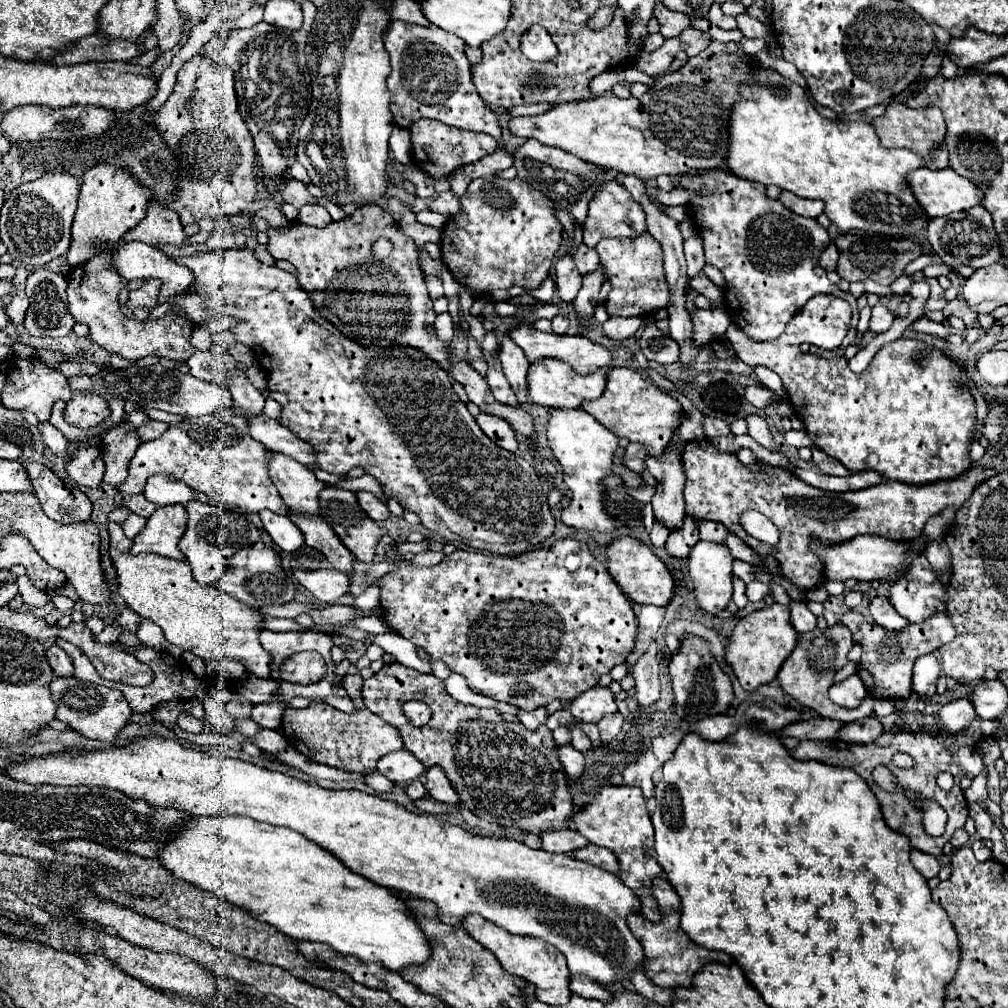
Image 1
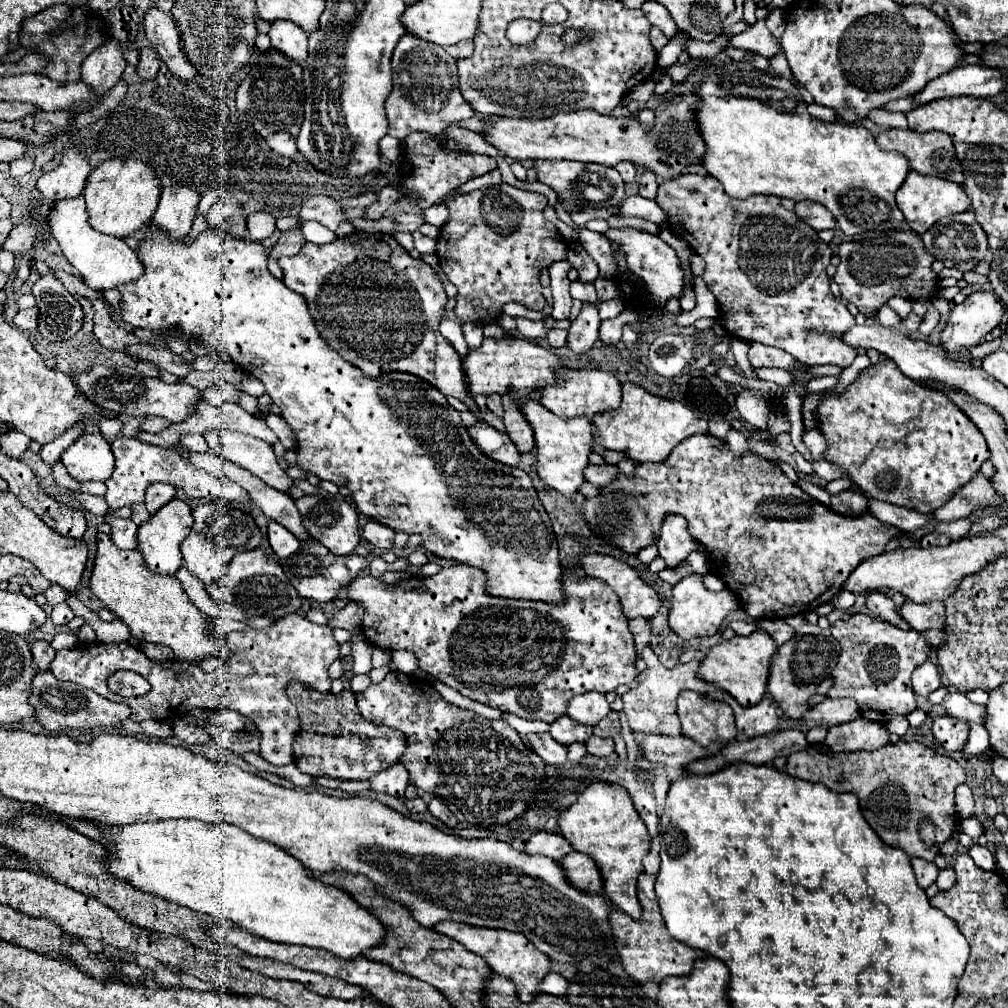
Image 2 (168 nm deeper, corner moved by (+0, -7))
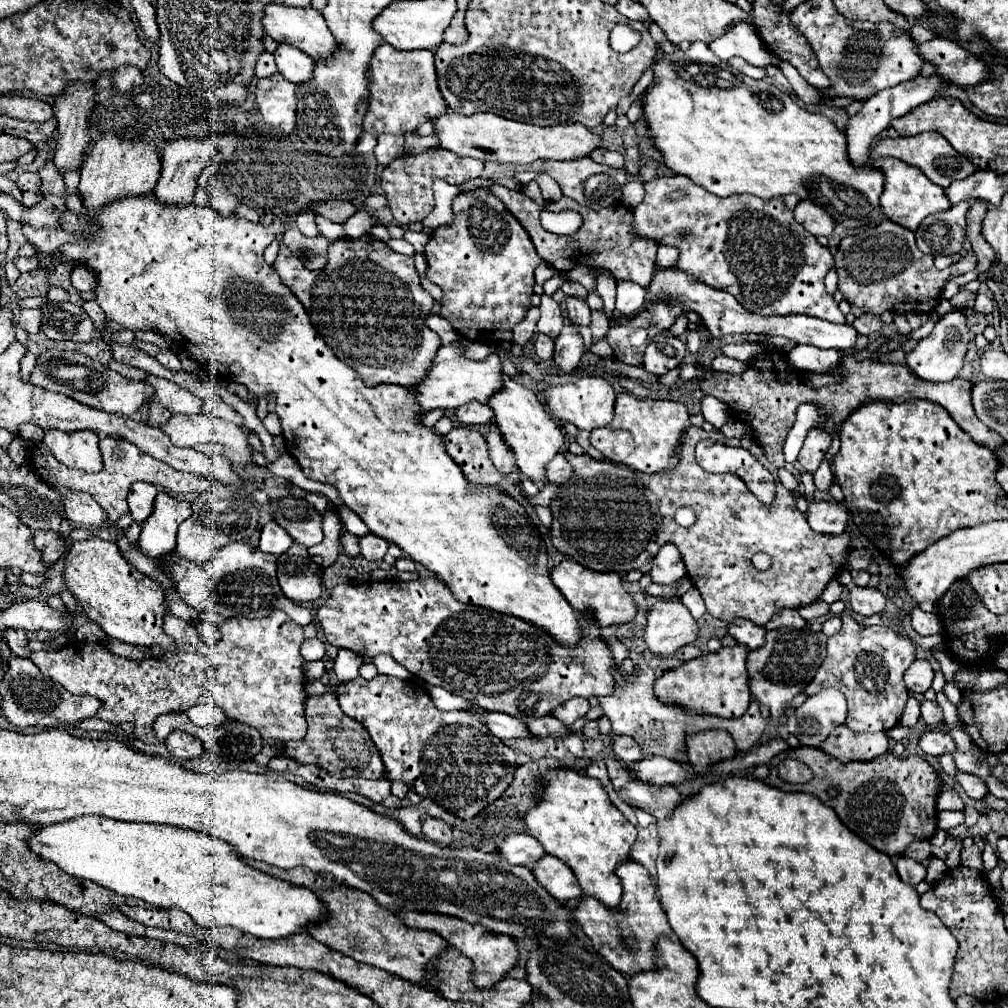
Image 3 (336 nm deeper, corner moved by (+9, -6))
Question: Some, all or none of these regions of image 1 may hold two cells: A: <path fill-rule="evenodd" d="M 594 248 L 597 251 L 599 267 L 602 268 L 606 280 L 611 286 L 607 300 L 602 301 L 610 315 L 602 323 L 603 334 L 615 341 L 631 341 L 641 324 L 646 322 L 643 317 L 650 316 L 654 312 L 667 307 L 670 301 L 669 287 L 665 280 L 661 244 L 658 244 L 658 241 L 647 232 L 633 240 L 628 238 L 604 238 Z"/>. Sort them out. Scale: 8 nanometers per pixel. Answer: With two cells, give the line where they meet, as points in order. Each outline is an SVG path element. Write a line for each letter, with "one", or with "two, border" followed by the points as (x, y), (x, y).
A: two, border (610, 316), (640, 316), (642, 318)

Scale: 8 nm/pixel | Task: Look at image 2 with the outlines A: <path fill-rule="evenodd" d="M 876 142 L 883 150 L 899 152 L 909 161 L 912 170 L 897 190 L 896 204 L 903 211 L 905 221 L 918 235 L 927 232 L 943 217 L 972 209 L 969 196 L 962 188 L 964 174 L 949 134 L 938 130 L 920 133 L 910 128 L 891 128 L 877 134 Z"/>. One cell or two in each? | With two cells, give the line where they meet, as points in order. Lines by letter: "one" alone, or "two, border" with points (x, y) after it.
A: two, border (912, 170), (923, 175), (948, 179), (961, 185)

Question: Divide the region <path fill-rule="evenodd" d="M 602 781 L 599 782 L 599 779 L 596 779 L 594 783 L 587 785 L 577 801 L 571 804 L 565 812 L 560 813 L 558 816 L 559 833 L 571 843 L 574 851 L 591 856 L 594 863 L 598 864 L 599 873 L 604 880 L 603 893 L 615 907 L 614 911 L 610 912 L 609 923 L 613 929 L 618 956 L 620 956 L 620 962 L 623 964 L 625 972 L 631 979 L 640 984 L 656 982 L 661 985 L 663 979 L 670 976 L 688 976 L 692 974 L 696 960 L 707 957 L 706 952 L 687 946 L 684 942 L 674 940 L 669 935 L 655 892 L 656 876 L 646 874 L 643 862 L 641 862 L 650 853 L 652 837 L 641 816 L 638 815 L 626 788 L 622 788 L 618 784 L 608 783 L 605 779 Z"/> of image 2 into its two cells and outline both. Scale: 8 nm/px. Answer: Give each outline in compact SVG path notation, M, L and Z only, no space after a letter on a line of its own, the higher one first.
M596 779L587 785L565 812L558 816L559 833L571 843L574 851L583 852L598 864L604 880L603 893L616 909L637 921L643 914L637 893L639 875L645 873L642 860L650 852L651 840L645 823L638 815L626 788Z
M646 873L639 875L637 893L643 908L643 914L639 920L635 921L628 914L615 908L610 912L609 923L613 929L614 942L625 972L640 984L656 982L661 985L663 979L670 976L681 977L692 974L696 960L703 959L707 955L706 952L687 946L669 935L658 904L655 881L656 876Z

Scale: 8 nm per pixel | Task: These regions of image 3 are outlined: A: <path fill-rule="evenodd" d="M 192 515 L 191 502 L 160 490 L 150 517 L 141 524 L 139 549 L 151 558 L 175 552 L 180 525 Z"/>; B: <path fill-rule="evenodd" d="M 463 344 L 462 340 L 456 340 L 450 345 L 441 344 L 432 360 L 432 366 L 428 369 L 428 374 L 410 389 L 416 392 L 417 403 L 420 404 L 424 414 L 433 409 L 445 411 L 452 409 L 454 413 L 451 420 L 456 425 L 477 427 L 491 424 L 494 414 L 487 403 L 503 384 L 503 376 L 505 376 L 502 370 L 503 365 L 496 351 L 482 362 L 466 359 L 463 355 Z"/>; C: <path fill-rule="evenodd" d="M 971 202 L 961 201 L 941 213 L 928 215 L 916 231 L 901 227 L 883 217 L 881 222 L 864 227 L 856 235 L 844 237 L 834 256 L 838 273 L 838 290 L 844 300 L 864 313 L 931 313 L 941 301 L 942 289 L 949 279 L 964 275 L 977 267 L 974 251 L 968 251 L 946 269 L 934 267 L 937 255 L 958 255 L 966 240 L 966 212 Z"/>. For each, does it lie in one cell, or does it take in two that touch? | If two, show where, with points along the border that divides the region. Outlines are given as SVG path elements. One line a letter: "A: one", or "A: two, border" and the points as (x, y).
A: one
B: two, border (486, 404), (478, 400), (471, 400), (452, 409)
C: two, border (915, 232), (915, 244), (924, 253), (929, 253), (933, 257)

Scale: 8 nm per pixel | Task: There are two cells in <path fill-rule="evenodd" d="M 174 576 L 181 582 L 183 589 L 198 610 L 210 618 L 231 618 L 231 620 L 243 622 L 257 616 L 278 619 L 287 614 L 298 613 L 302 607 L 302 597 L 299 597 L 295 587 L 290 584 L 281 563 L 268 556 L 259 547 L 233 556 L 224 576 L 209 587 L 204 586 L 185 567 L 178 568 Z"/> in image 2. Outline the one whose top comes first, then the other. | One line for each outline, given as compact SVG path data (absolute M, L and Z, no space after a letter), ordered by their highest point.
M259 547L233 556L224 576L206 587L206 592L218 603L237 606L254 617L283 618L287 614L300 612L302 607L302 597L299 597L295 587L290 584L281 563L268 556Z
M178 568L177 572L174 572L174 576L181 582L183 589L192 599L193 604L196 604L198 610L204 612L210 618L231 618L231 620L240 620L243 622L252 620L254 615L248 614L242 611L237 606L218 603L209 596L206 592L206 586L204 586L193 574L187 571L187 568Z

